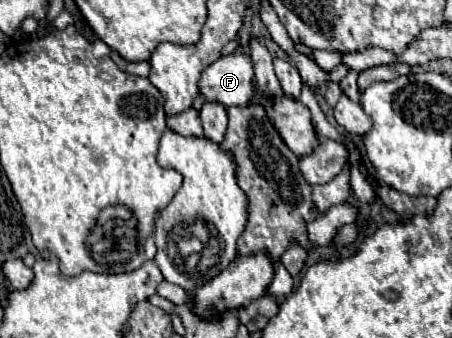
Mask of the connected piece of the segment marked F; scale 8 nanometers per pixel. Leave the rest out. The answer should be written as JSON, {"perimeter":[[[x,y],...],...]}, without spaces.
{"perimeter":[[[230,54],[212,62],[200,76],[198,90],[206,102],[218,102],[226,108],[230,106],[248,106],[254,94],[254,68],[250,56],[244,54]]]}

